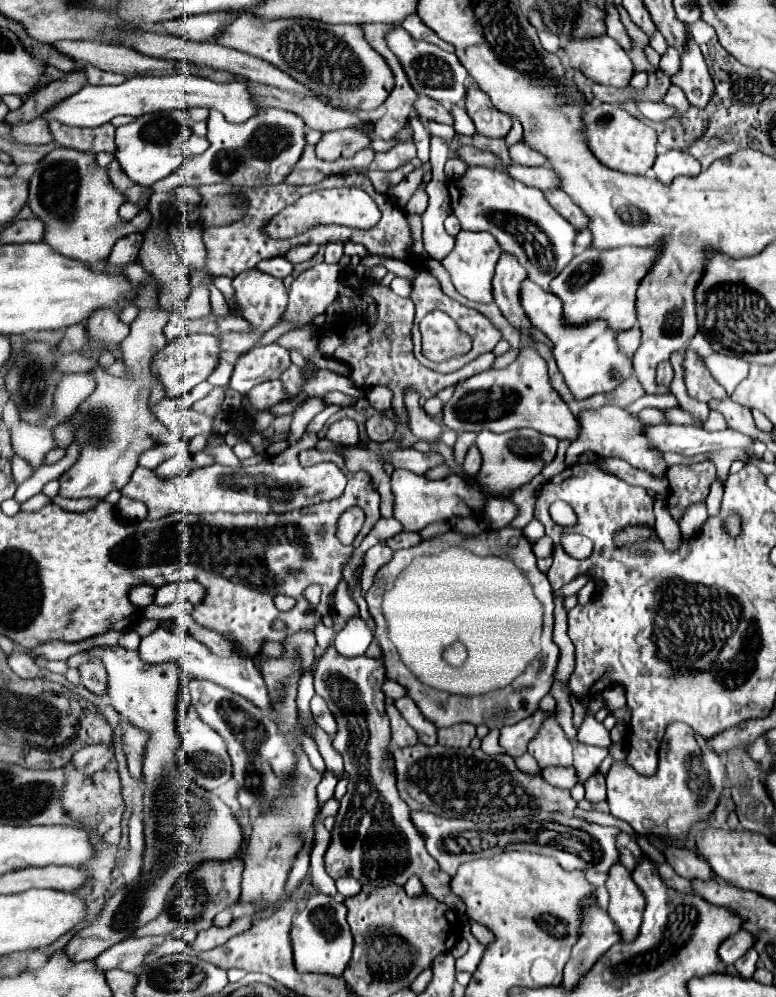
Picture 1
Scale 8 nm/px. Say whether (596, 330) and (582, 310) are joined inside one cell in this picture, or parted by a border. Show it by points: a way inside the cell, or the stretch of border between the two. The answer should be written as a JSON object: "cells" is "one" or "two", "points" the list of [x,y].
{"cells":"two","points":[[565,319],[572,326],[581,326],[592,320],[604,319],[610,325],[610,328],[616,332]]}

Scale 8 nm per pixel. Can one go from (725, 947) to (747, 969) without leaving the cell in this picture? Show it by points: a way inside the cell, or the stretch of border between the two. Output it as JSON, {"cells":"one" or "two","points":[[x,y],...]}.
{"cells":"two","points":[[733,968],[733,965],[736,963],[736,960],[741,959],[742,956],[746,955],[746,952],[749,951],[750,948],[754,947]]}

